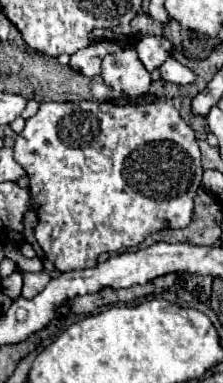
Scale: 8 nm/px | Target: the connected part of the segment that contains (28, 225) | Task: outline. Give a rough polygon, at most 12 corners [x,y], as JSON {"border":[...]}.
{"border":[[30,209],[24,215],[24,239],[34,247],[38,257],[44,257],[34,239],[36,213]]}

